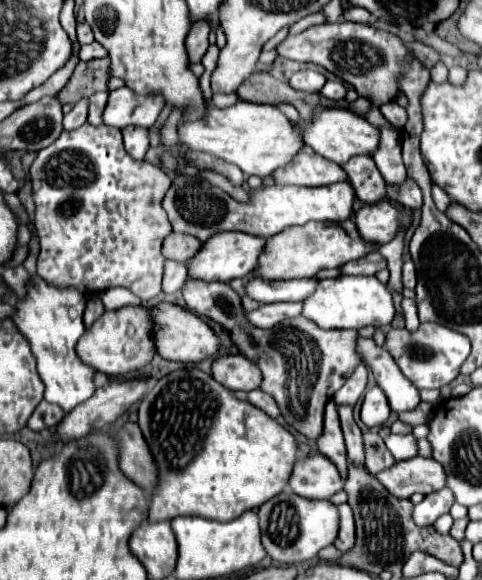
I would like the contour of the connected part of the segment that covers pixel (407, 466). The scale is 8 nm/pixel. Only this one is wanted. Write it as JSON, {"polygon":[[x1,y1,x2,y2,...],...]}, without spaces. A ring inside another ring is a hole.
{"polygon":[[425,457,397,461,375,477,391,491,391,495,401,499,409,499,413,493,429,495,445,487,445,471,441,471,441,465,437,465,435,459]]}

